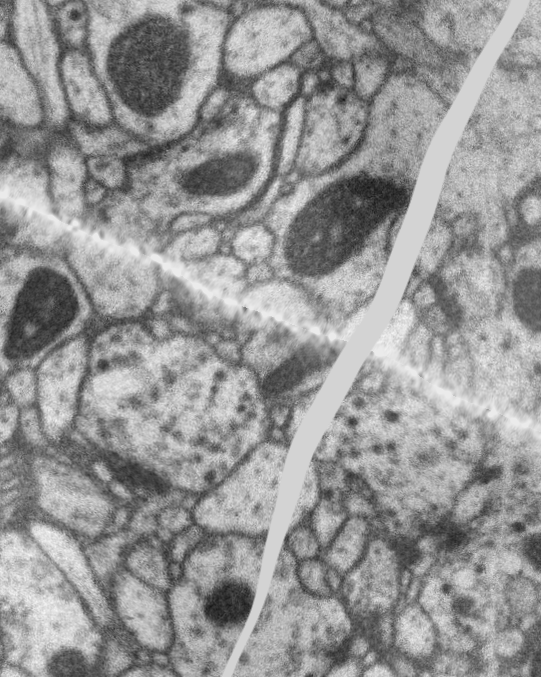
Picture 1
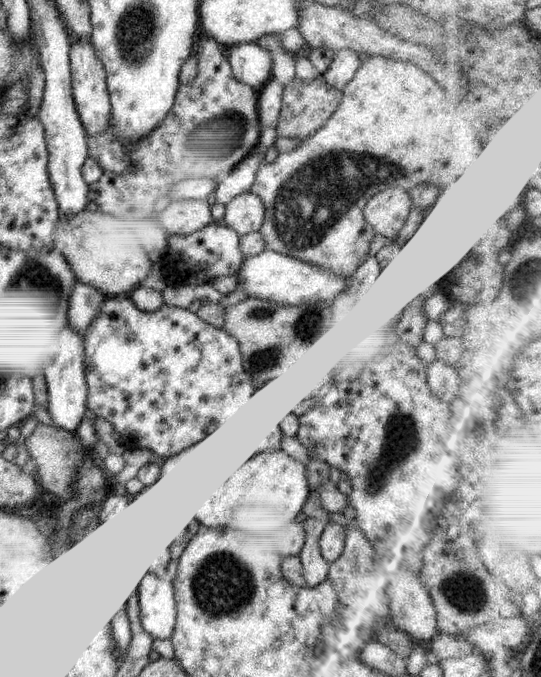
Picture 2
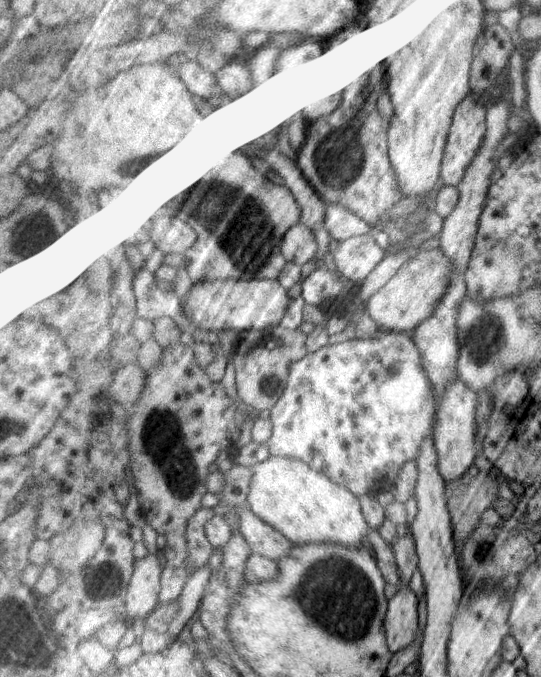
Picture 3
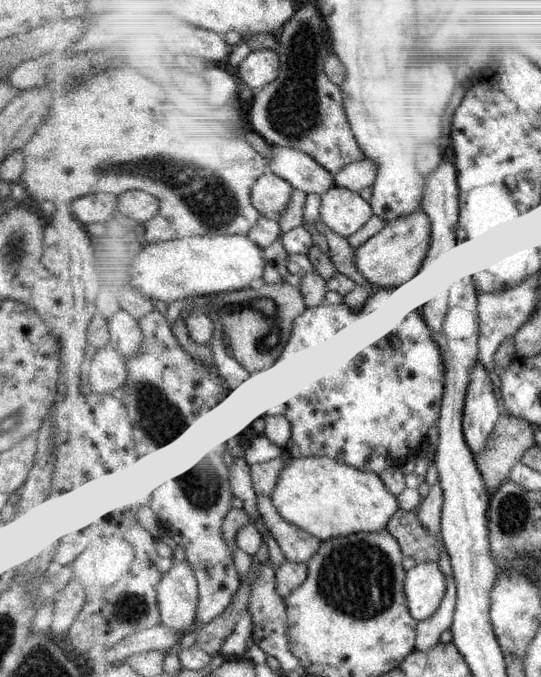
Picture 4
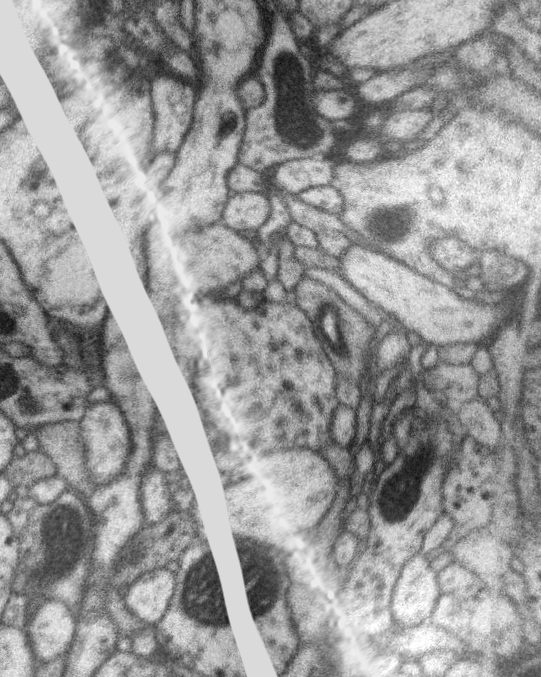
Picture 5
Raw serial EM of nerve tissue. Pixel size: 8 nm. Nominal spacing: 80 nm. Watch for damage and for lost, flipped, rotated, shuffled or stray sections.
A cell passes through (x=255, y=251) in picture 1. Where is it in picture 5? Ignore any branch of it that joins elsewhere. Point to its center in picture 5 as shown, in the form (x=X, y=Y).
(x=325, y=198)

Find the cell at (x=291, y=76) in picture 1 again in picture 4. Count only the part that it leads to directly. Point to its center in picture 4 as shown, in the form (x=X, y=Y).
(x=260, y=68)

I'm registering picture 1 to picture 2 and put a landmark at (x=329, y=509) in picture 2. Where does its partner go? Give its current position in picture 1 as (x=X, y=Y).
(x=341, y=514)

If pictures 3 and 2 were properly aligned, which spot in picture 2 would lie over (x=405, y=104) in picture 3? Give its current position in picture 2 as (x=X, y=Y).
(x=161, y=71)

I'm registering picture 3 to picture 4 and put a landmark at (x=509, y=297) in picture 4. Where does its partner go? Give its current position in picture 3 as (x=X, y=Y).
(x=498, y=325)

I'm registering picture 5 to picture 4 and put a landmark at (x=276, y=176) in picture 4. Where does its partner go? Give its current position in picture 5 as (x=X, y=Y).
(x=314, y=186)

